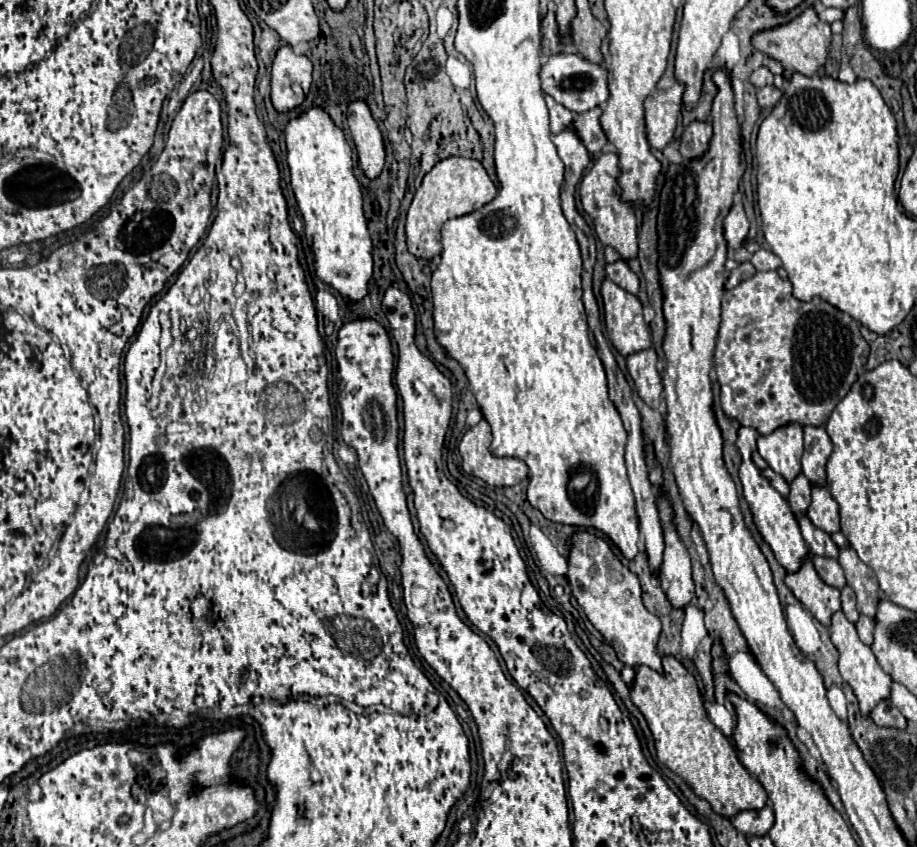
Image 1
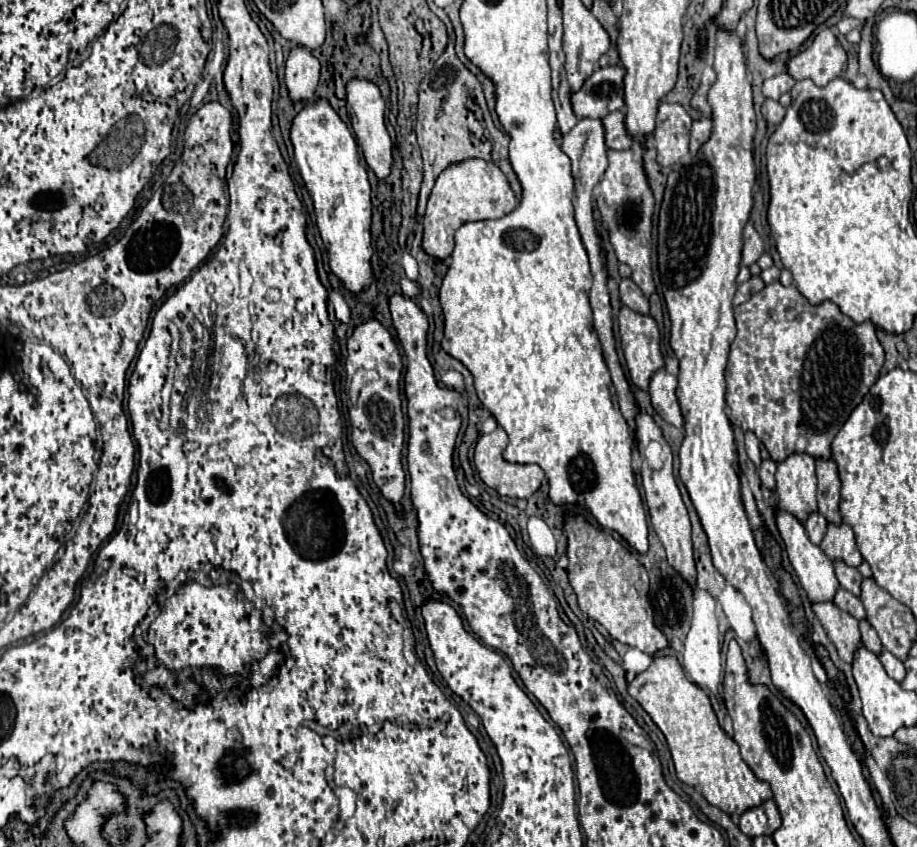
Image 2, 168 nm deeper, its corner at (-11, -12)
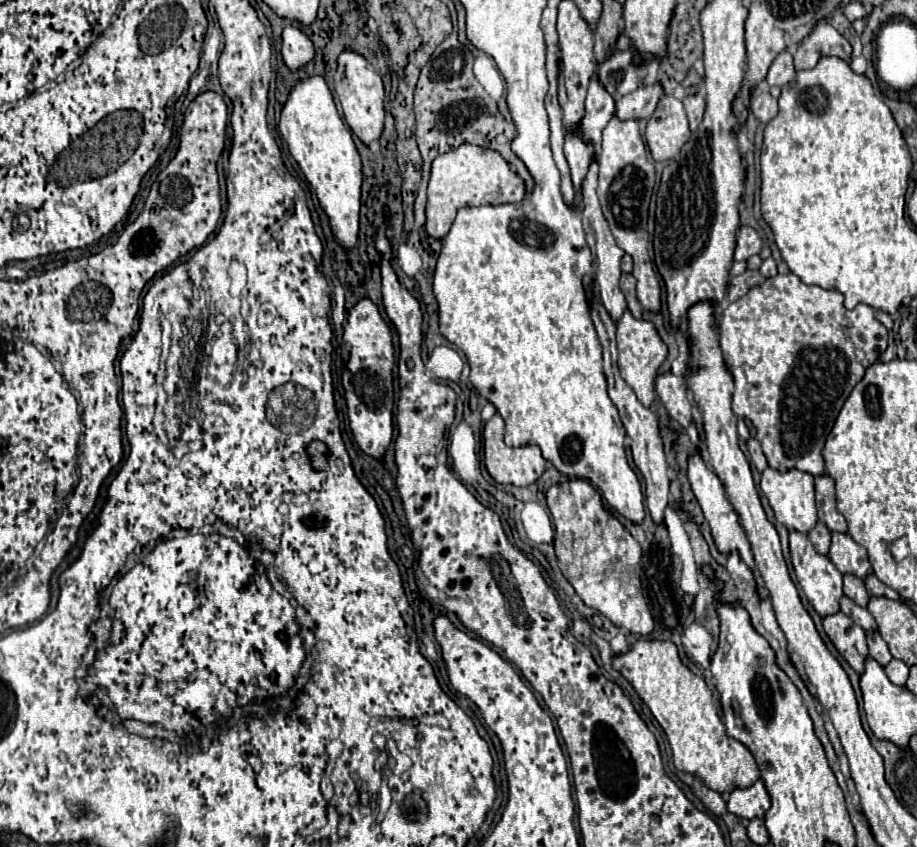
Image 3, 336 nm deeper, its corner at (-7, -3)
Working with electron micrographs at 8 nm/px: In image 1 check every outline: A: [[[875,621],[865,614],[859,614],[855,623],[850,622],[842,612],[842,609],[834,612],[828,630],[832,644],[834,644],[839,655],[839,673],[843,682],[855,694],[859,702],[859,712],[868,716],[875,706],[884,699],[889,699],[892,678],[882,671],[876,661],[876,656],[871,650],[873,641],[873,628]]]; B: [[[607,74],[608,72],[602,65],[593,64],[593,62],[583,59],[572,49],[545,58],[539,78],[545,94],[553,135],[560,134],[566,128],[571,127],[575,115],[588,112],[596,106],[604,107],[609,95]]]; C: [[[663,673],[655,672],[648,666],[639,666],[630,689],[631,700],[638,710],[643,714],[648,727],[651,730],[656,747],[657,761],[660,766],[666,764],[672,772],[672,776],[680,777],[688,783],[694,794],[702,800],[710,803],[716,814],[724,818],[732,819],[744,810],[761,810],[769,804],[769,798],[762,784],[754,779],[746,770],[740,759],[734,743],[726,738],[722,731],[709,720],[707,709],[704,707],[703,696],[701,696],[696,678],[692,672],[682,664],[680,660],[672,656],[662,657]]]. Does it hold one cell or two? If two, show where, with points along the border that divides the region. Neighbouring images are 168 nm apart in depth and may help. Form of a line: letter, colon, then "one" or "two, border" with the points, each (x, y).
A: two, border (855, 623), (857, 636), (861, 641), (870, 646)
B: two, border (545, 95), (550, 95), (575, 114)
C: one

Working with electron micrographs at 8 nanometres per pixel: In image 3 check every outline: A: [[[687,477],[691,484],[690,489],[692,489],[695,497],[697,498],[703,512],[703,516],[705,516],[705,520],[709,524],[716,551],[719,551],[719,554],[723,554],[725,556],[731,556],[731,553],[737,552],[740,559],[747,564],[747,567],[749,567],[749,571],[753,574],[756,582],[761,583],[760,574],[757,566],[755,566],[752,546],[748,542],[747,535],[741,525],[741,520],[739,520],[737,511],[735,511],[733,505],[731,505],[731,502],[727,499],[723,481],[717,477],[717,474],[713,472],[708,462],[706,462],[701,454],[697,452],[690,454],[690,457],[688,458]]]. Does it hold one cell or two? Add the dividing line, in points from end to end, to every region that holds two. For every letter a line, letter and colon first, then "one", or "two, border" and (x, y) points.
A: one

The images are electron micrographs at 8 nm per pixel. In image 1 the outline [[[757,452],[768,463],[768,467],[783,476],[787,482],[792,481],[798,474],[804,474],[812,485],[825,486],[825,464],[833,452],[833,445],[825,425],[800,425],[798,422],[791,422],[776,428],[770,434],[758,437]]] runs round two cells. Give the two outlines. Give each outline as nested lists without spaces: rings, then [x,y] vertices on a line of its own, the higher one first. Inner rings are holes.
[[[791,422],[757,440],[757,452],[776,474],[790,482],[801,474],[803,425]]]
[[[803,425],[803,456],[801,459],[801,474],[804,474],[811,484],[825,486],[825,464],[833,452],[833,445],[825,425]]]

